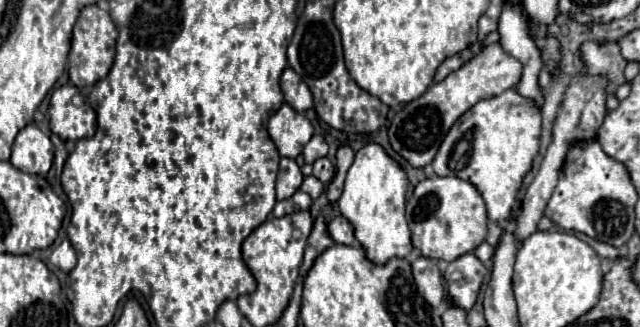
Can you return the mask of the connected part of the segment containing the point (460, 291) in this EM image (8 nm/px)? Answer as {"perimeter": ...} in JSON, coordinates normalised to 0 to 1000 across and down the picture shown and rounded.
{"perimeter":[[[739,774],[720,780],[717,792],[705,798],[695,829],[702,920],[727,951],[736,951],[758,835],[761,835],[758,810]]]}

